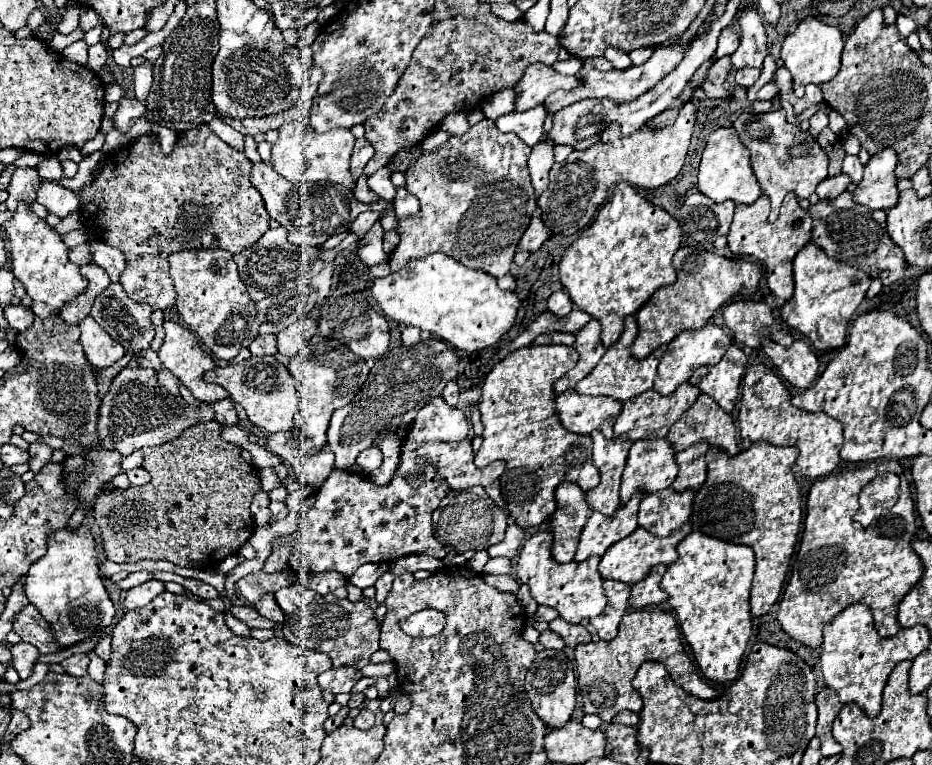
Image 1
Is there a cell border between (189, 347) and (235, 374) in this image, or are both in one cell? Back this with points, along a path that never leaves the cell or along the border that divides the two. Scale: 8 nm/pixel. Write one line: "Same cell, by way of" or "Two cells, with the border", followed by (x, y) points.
Two cells, with the border (216, 367), (213, 371), (204, 374), (204, 378), (208, 382), (224, 387), (229, 392), (230, 398)

